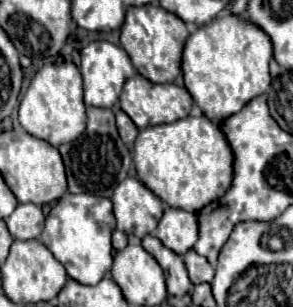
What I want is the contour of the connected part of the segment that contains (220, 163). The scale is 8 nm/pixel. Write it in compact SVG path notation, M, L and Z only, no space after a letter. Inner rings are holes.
M205 115L201 117L185 117L175 123L163 123L163 125L153 125L143 129L137 135L135 143L135 169L139 179L167 205L183 209L183 211L193 211L197 213L205 205L217 201L227 193L233 181L233 151L221 131L221 127L213 121L209 121Z

